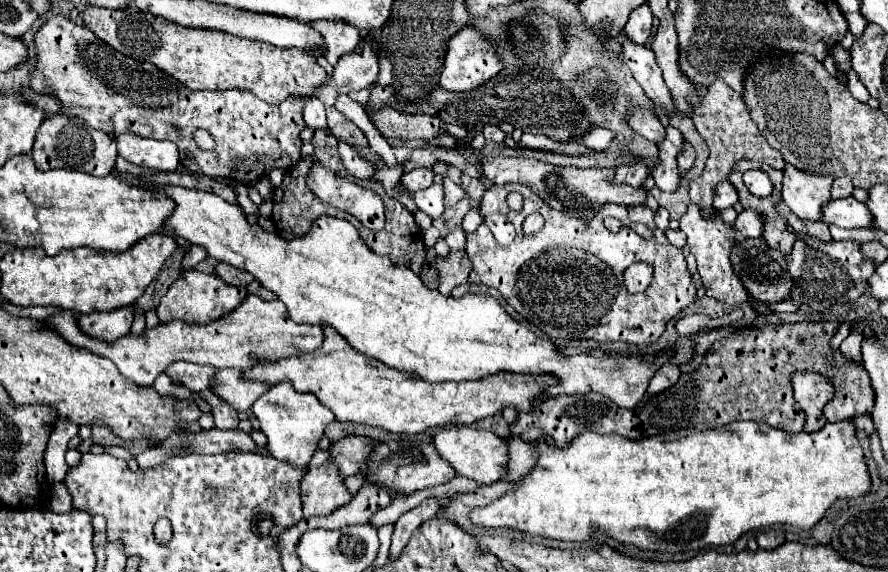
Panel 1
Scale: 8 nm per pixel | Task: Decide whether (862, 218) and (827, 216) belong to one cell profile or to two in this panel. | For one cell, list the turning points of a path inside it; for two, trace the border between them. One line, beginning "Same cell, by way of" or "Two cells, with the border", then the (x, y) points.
Same cell, by way of (832, 211)

